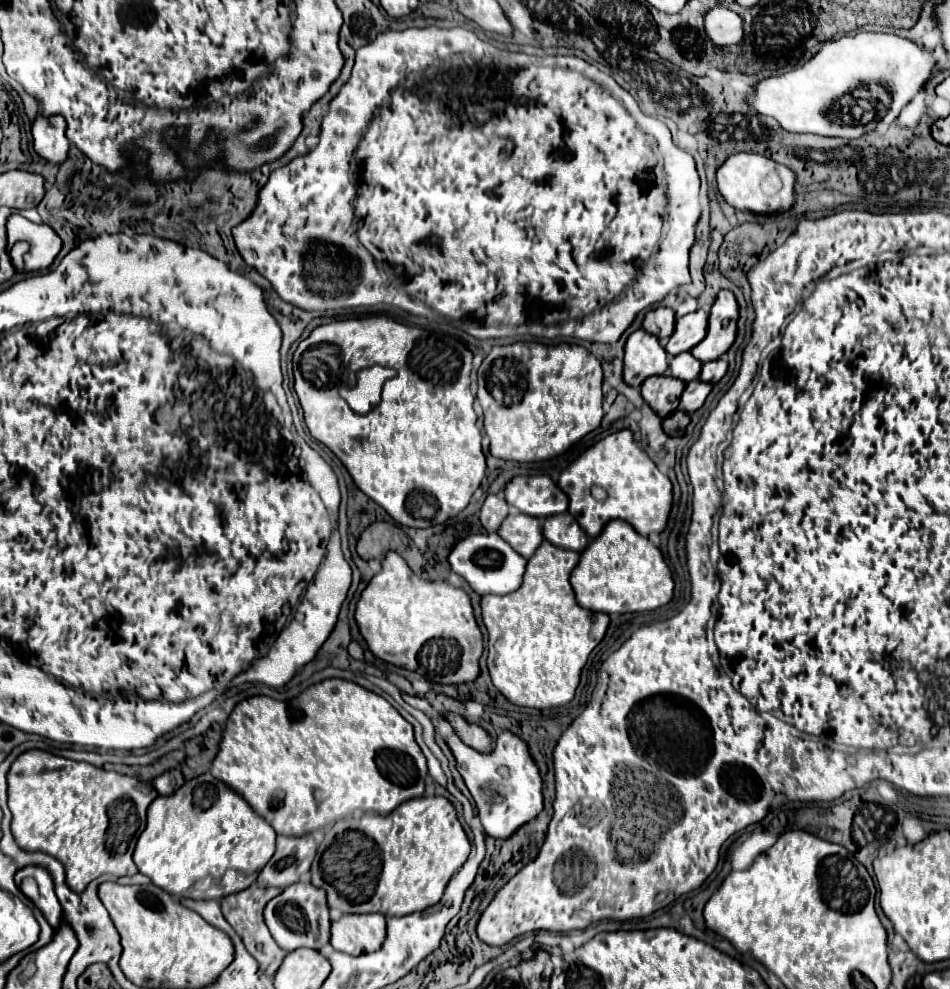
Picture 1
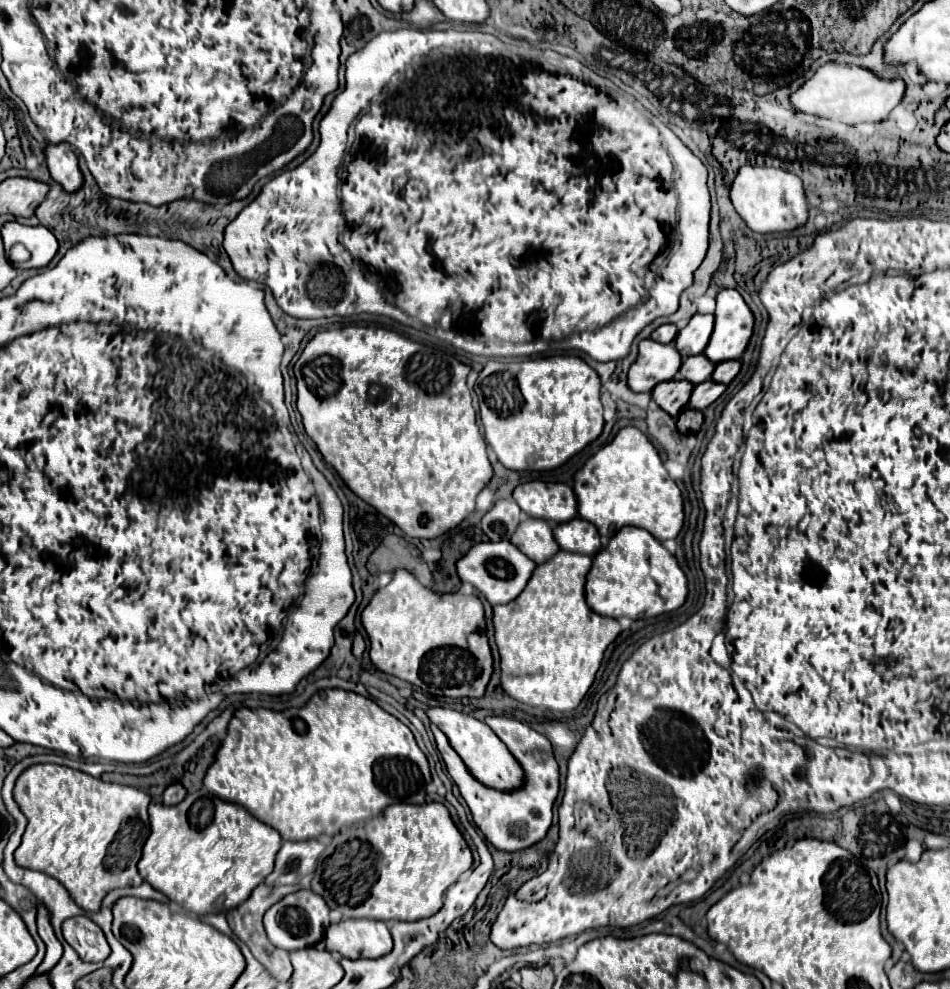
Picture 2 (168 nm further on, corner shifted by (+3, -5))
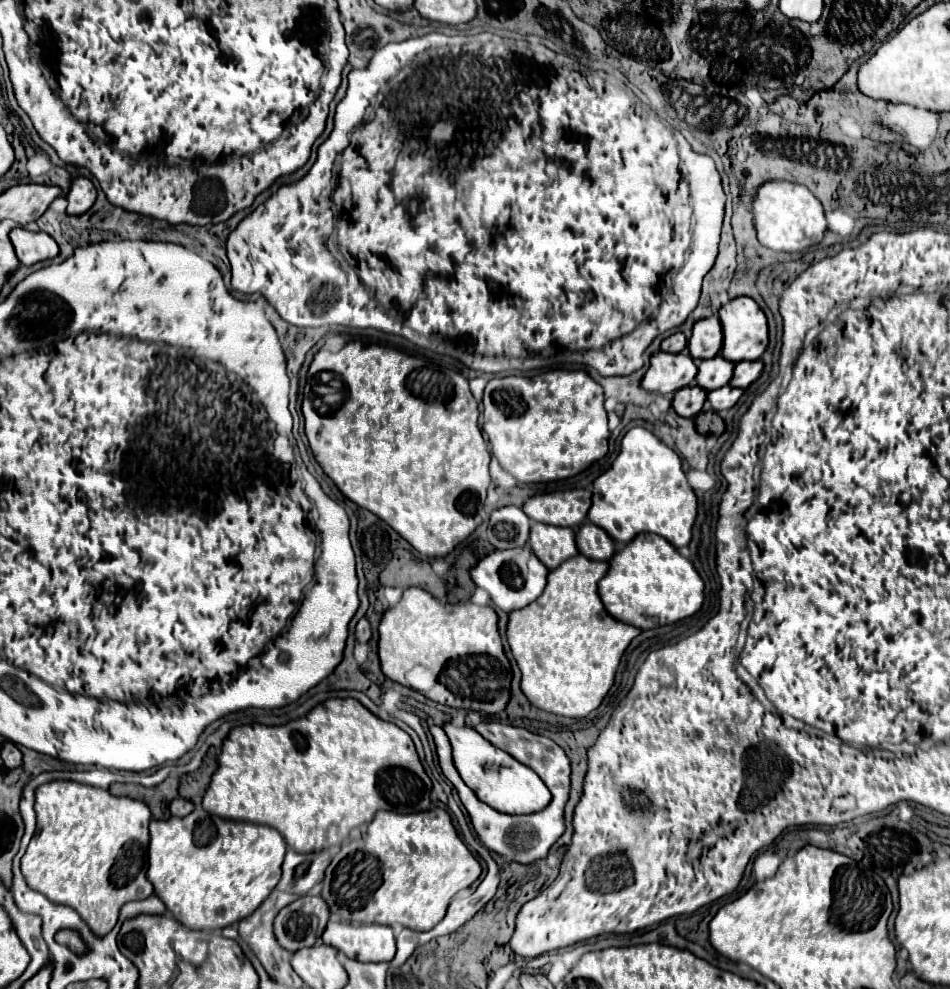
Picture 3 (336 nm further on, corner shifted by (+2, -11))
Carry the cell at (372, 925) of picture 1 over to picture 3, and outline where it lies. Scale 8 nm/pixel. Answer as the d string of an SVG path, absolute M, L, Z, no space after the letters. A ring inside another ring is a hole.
M328 922L322 942L338 948L348 958L362 962L390 962L396 954L396 940L390 926L346 926Z

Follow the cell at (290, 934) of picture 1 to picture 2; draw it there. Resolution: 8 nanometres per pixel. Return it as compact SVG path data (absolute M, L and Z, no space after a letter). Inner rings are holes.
M297 890L293 894L287 894L277 904L273 904L265 912L263 924L265 924L267 936L273 946L287 950L287 952L301 950L301 948L313 946L319 940L323 940L323 934L329 926L329 906L325 904L325 900L319 894L313 894L311 890Z

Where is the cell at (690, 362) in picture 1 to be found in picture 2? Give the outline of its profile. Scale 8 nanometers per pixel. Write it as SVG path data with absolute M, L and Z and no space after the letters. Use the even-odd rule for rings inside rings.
M697 354L697 356L683 358L679 376L681 376L683 380L689 380L691 384L699 384L699 382L709 380L711 374L713 374L713 370L715 370L715 364L709 362L703 354Z

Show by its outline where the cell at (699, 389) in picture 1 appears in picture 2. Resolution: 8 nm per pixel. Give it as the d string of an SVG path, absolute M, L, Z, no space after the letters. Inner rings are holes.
M705 380L705 382L697 384L691 392L689 408L695 408L695 410L707 408L711 402L715 402L723 394L723 390L725 390L725 386L713 382L713 380Z

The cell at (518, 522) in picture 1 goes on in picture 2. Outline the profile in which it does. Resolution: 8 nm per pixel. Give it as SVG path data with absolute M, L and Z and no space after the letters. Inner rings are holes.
M527 518L523 520L513 536L509 538L511 544L515 544L527 558L531 558L535 564L545 562L549 556L559 552L559 546L553 538L553 528L549 522L539 518Z

